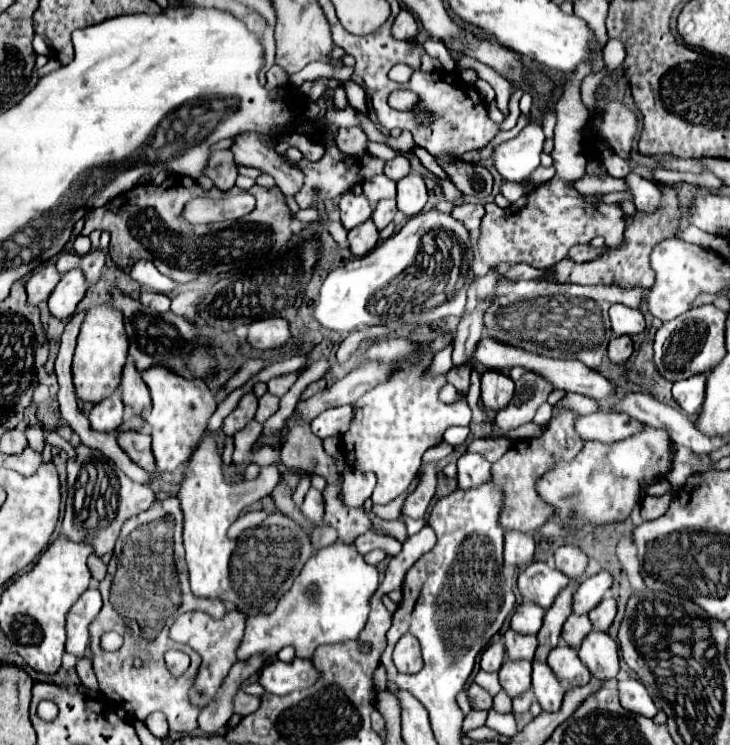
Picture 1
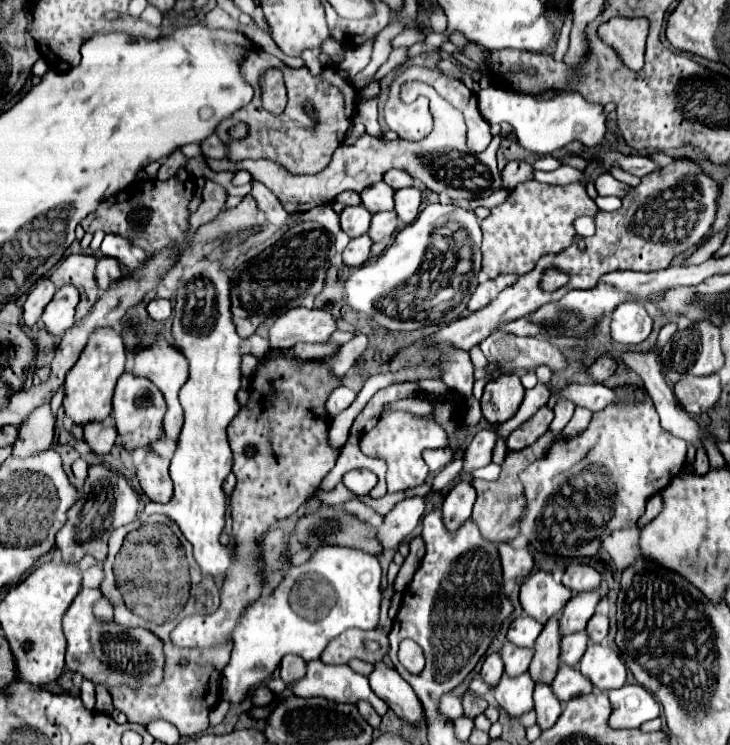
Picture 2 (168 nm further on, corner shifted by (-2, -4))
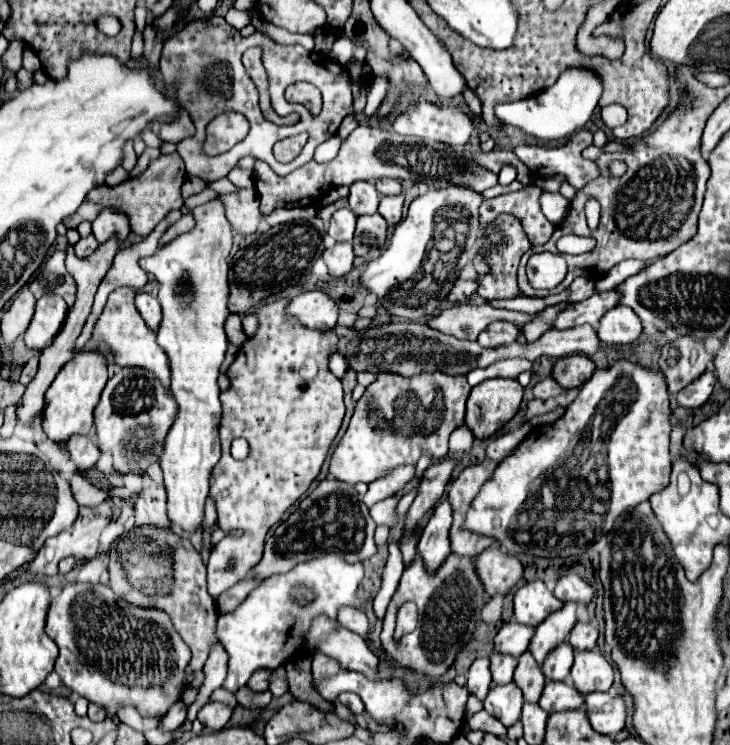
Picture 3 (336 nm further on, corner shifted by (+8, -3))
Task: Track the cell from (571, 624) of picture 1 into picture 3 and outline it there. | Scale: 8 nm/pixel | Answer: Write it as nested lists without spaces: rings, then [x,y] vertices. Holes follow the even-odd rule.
[[[568,642],[560,644],[554,652],[550,652],[550,656],[546,656],[542,664],[542,672],[546,680],[566,680],[572,668],[572,654],[574,648]]]

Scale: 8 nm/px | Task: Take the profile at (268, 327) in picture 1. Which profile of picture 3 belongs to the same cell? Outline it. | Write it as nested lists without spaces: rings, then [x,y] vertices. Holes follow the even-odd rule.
[[[312,290],[312,292],[304,292],[296,298],[292,298],[290,304],[286,306],[284,316],[286,316],[286,320],[294,318],[304,328],[328,332],[328,330],[334,330],[334,326],[336,326],[338,306],[324,292]]]

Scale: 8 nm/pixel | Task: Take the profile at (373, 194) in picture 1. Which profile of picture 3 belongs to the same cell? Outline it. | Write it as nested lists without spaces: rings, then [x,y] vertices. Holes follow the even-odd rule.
[[[354,182],[350,186],[350,196],[348,196],[350,210],[360,214],[374,214],[378,212],[380,204],[380,194],[372,182]]]

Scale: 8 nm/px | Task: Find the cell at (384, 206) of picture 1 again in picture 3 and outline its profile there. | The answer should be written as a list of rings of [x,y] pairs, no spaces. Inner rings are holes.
[[[380,214],[360,216],[354,232],[354,252],[356,256],[368,256],[370,250],[382,250],[386,240],[388,224]]]

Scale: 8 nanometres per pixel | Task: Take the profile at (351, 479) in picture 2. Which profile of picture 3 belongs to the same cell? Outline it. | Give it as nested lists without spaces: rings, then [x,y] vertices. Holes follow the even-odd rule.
[[[378,372],[378,380],[370,384],[366,394],[356,402],[350,426],[332,454],[330,476],[346,484],[370,484],[390,468],[416,464],[422,450],[428,450],[434,460],[442,460],[448,454],[448,438],[452,430],[464,420],[468,394],[470,386],[466,376],[422,372],[418,376],[404,378]],[[418,420],[432,420],[432,430],[420,430]]]

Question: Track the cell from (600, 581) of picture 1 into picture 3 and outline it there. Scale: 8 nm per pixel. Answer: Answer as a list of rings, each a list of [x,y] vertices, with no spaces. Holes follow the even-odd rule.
[[[574,602],[564,604],[558,612],[552,612],[536,628],[536,634],[532,636],[532,642],[530,642],[528,650],[534,654],[538,664],[542,664],[542,660],[546,658],[546,654],[552,648],[556,648],[560,642],[564,642],[568,638],[570,630],[576,624],[576,608],[578,608],[578,604],[574,604]]]

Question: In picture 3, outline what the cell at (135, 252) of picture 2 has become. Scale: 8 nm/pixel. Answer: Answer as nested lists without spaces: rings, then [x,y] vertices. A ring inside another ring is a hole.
[[[106,208],[92,222],[92,234],[98,240],[98,244],[104,244],[106,240],[118,240],[118,244],[124,246],[130,234],[128,218],[122,216],[120,212],[110,212],[110,208]]]

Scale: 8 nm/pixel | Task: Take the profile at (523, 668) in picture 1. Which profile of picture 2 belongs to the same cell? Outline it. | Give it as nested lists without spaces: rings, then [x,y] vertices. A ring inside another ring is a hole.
[[[504,673],[498,687],[494,689],[494,697],[508,715],[520,717],[534,707],[532,691],[534,691],[534,681],[528,673],[522,673],[520,677],[508,677]]]

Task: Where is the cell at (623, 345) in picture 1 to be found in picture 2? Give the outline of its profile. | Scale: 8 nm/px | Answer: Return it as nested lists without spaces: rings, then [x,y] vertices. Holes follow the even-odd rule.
[[[602,355],[602,357],[598,357],[598,359],[586,369],[586,373],[588,373],[594,381],[598,381],[598,383],[604,383],[610,375],[614,375],[614,371],[616,371],[616,359],[614,359],[612,355]]]

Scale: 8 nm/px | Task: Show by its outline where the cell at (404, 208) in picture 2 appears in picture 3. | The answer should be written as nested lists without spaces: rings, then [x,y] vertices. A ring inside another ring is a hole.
[[[404,194],[382,196],[378,212],[386,218],[388,224],[398,224],[402,220],[402,206],[404,206]]]

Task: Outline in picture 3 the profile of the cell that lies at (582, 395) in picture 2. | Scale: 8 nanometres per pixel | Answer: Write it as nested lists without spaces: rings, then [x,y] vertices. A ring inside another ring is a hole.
[[[546,378],[542,382],[538,382],[534,386],[534,396],[540,398],[540,400],[548,400],[548,398],[556,398],[560,394],[566,394],[568,388],[562,388],[560,384],[556,384],[554,378]]]

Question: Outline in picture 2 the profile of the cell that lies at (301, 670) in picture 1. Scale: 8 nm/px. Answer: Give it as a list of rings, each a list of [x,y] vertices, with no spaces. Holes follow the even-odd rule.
[[[310,661],[306,675],[292,685],[292,693],[296,697],[324,697],[336,703],[356,703],[364,699],[370,701],[378,715],[386,713],[386,703],[370,691],[368,677],[352,671],[348,665]]]

